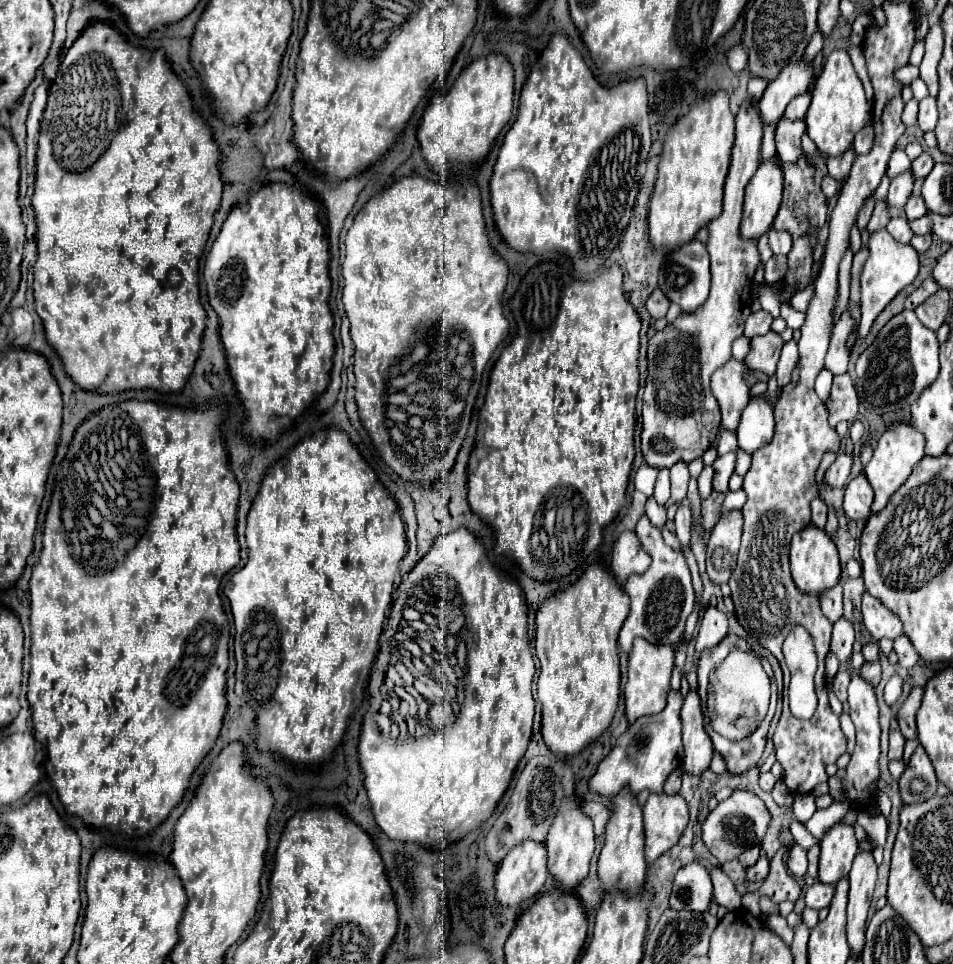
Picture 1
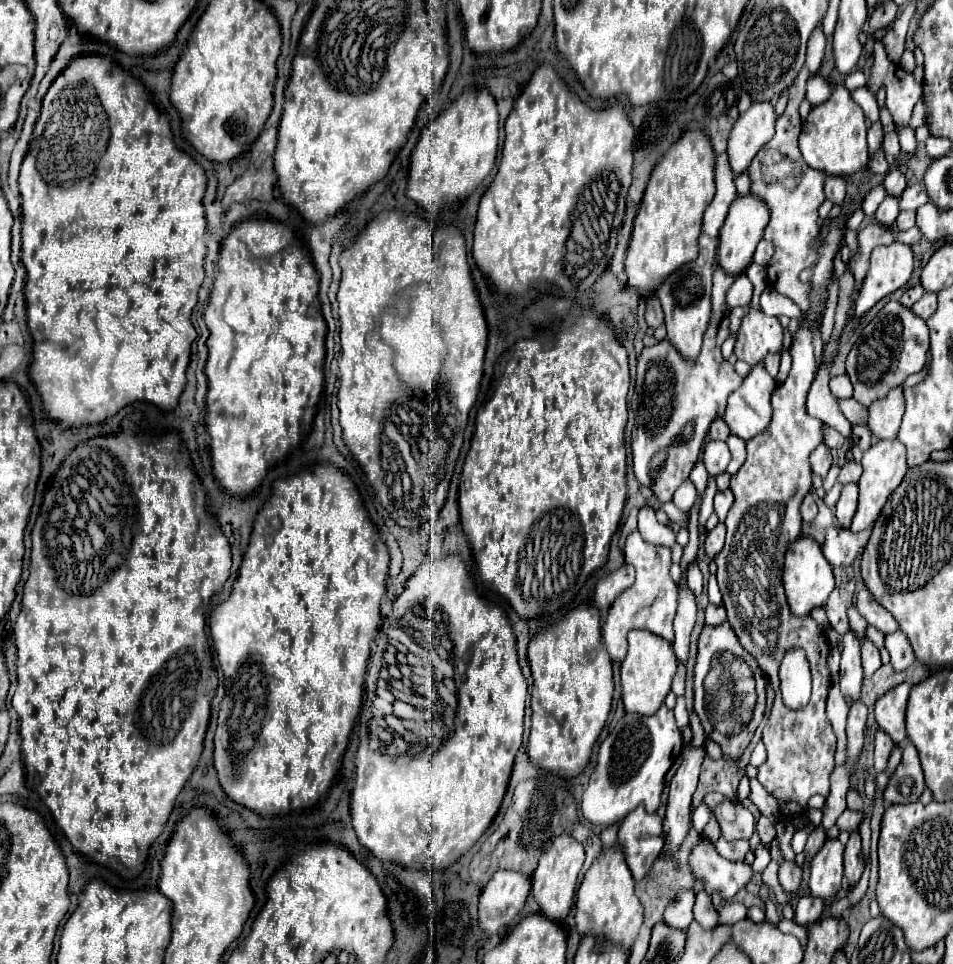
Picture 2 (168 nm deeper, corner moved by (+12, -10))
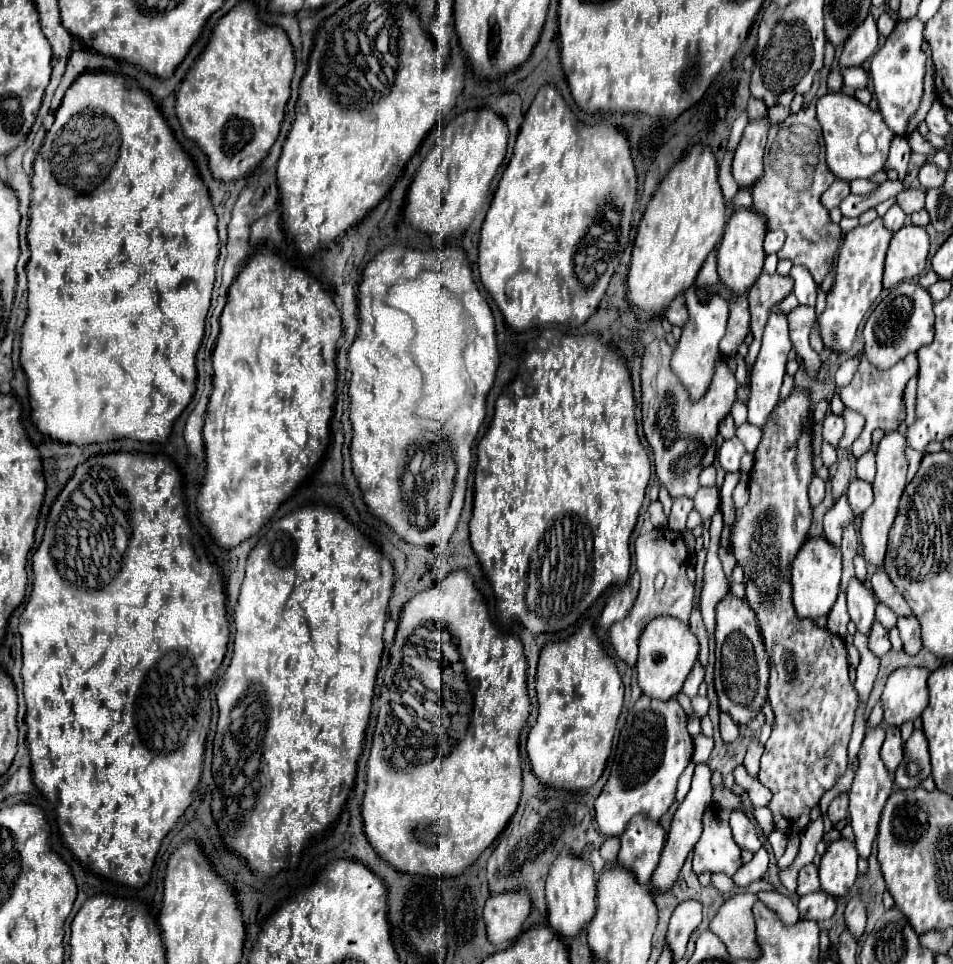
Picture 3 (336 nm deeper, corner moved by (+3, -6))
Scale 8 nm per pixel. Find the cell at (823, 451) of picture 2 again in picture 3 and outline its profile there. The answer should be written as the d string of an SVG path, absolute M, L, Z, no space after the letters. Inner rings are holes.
M829 414L825 420L823 420L823 440L829 442L835 450L839 448L839 440L843 436L843 420L835 414Z

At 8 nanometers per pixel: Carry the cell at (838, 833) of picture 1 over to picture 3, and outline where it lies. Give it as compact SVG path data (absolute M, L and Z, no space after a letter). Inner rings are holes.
M845 838L829 842L827 852L821 858L819 880L823 892L835 898L849 894L857 880L857 850L853 842Z

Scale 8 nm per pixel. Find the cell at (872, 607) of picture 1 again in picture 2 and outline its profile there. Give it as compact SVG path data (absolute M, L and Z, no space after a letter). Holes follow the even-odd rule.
M862 588L858 592L858 598L856 598L856 608L864 614L866 622L872 624L872 626L878 626L884 634L892 634L898 630L898 622L892 620L892 614L888 614L888 610L884 610L870 594L868 588Z

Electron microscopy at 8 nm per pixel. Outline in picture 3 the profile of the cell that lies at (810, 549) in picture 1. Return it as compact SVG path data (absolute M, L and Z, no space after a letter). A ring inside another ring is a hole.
M809 538L793 560L793 604L799 618L817 620L827 616L833 608L841 582L841 550L827 542L825 538Z

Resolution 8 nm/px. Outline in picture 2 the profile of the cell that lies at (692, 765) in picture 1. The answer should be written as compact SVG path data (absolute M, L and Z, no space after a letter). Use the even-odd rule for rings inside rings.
M688 746L684 750L684 762L670 782L670 798L664 816L664 850L662 856L668 860L684 842L690 830L690 812L692 812L692 794L698 784L698 772L704 758L704 748Z

